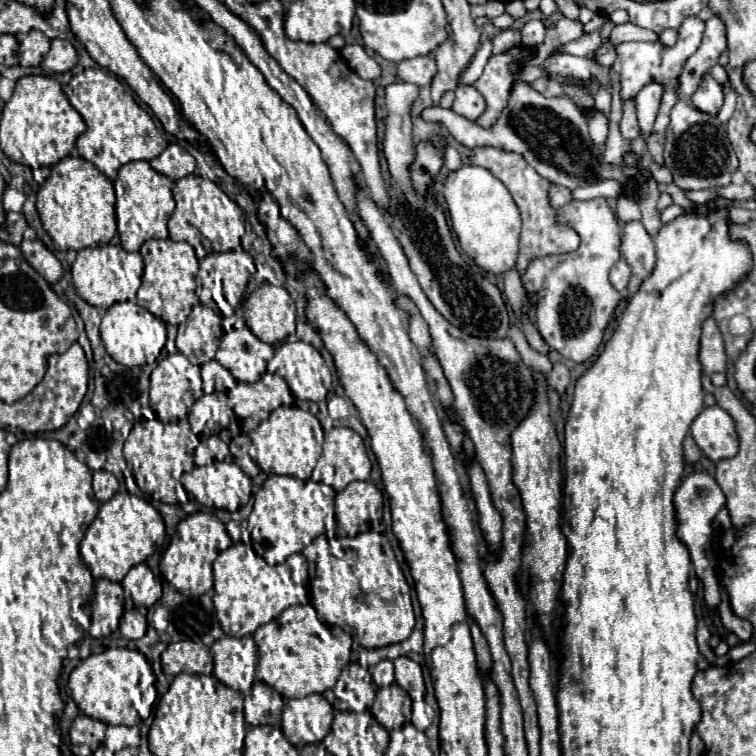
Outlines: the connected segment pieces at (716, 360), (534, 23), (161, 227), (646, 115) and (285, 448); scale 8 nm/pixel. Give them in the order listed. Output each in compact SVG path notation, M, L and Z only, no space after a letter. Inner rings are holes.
M707 318L703 322L699 362L701 362L705 374L725 372L725 368L727 368L727 356L725 356L725 348L723 348L723 338L721 338L721 332L719 332L713 318Z
M529 20L523 28L521 28L521 36L523 36L523 44L525 46L537 46L543 42L545 38L545 26L541 20Z
M129 162L119 170L115 180L115 194L117 194L117 226L121 246L127 252L137 252L143 242L151 238L167 238L167 222L175 210L173 200L173 180L155 172L149 162Z
M651 82L635 96L635 108L637 108L637 120L639 120L641 134L651 132L659 104L661 104L661 94L663 94L661 84Z
M277 408L269 414L267 420L259 424L251 434L250 457L259 464L265 474L285 474L299 480L311 478L311 472L322 453L324 440L323 428L319 420L310 412L301 408Z

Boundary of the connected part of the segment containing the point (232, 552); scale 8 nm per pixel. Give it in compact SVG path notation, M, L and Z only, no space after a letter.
M233 543L213 564L213 604L223 632L229 636L253 634L261 624L271 622L285 608L307 604L308 564L301 553L288 557L283 564L269 566L253 551L251 544Z

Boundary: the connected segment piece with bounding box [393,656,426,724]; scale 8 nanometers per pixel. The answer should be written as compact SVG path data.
M401 656L393 660L395 683L407 690L411 700L413 700L413 722L425 722L425 694L426 687L423 678L422 667Z

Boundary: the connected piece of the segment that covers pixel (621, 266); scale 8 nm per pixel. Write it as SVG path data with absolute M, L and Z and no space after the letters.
M623 258L609 272L609 280L619 292L625 292L627 284L629 284L629 276L631 276L631 266Z

